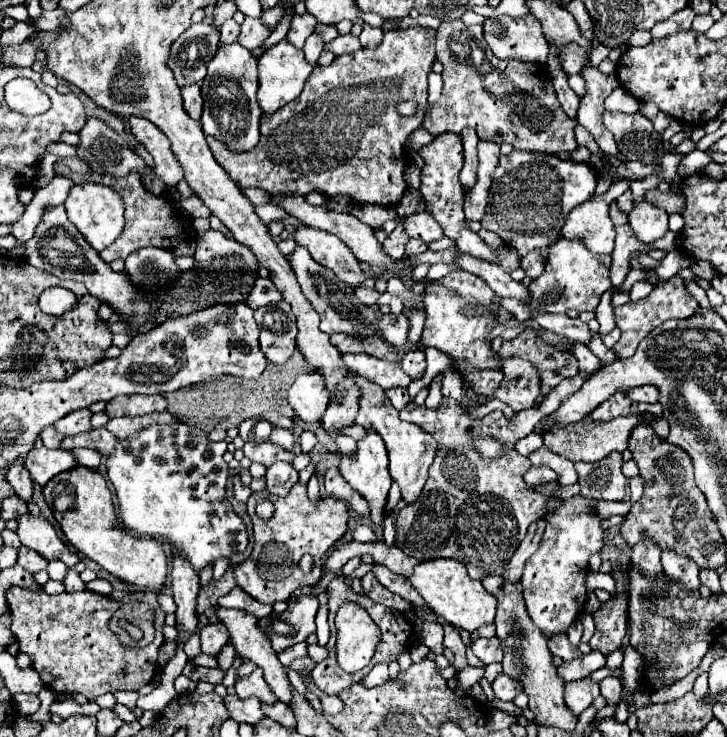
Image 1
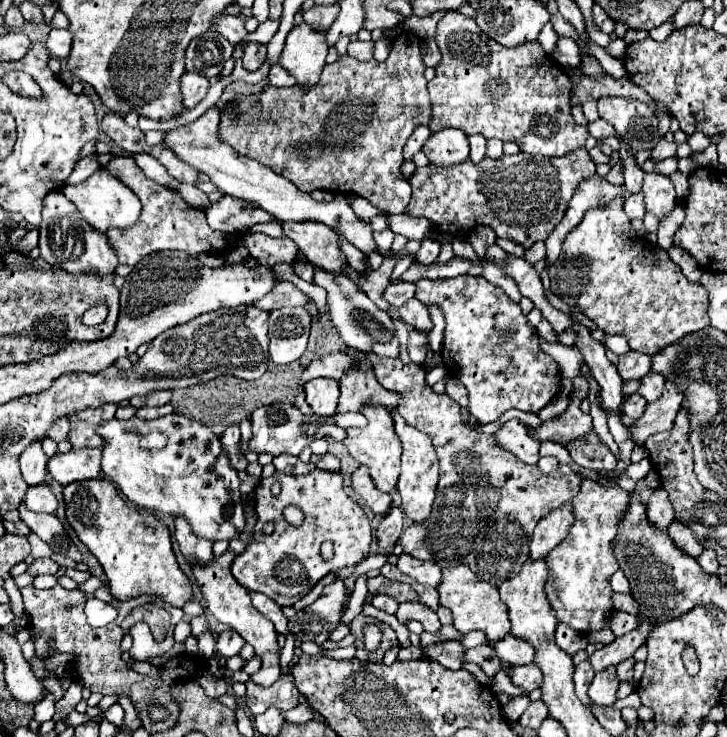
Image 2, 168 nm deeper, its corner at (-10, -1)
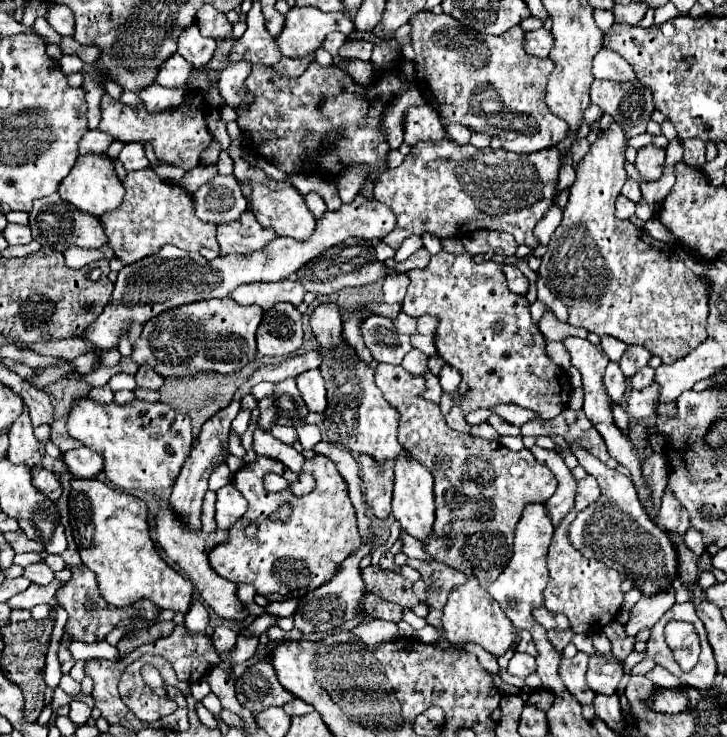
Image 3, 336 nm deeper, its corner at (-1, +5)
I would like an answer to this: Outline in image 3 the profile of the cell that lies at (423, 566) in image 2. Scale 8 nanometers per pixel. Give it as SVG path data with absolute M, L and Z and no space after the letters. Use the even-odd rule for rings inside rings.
M408 559L406 565L414 567L424 583L426 583L426 591L428 591L428 603L436 609L442 609L450 591L454 587L458 587L458 583L464 583L464 575L452 567L448 567L446 563L438 563L438 561L424 561L424 559Z

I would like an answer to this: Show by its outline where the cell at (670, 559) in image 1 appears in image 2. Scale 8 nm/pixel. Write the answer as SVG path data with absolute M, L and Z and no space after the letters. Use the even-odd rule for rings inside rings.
M673 521L669 525L669 537L675 541L675 545L679 545L679 549L683 549L687 555L691 557L699 557L699 553L703 551L703 547L699 545L695 533L691 533L691 529L687 529L687 525L683 525L681 521Z

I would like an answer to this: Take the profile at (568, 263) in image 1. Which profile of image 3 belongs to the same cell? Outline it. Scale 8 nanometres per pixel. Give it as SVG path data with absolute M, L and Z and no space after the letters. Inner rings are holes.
M612 123L600 141L594 141L588 155L576 167L576 181L570 189L570 199L564 209L562 223L554 231L548 251L542 257L540 275L548 289L568 307L568 323L584 327L596 335L610 335L626 345L642 345L652 355L658 355L662 363L674 363L688 355L698 343L706 339L708 299L704 283L684 265L670 245L648 237L630 221L618 221L614 215L614 203L626 181L624 171L624 147L626 135L618 123Z

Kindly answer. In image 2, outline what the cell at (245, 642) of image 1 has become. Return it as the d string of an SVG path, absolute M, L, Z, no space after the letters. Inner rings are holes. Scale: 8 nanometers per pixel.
M227 549L221 557L213 559L211 565L199 565L193 563L193 575L197 579L197 585L203 593L205 599L205 607L213 613L213 617L221 623L225 623L227 627L235 629L247 643L253 645L255 653L263 657L263 665L257 673L251 675L251 679L263 687L269 687L273 681L279 679L281 675L281 667L279 667L279 643L277 643L277 633L273 623L261 615L253 605L251 605L251 597L249 591L245 587L241 587L235 577L231 575L231 563L235 559L235 553L231 549Z

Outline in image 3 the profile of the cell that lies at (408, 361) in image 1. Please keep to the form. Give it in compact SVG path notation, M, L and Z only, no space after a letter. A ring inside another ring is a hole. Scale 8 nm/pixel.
M400 313L400 315L394 319L394 325L396 325L398 333L404 333L404 335L414 335L414 333L416 333L416 319L410 317L410 315Z

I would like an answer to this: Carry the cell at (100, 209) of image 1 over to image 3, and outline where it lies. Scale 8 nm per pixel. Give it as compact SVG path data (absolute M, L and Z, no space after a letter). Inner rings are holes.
M102 153L102 155L80 155L76 159L76 165L72 167L72 171L68 173L68 177L64 177L64 181L60 183L58 193L64 201L72 203L78 211L94 215L94 217L102 217L104 213L118 209L124 201L124 187L122 187L118 175L114 171L114 165L106 153Z

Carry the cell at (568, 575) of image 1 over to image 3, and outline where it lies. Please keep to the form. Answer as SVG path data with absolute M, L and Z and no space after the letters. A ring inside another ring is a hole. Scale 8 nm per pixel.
M588 475L586 479L578 481L576 505L560 521L560 525L554 529L554 537L552 537L550 551L548 551L550 579L548 579L548 585L544 589L544 607L552 613L566 615L572 623L574 633L596 633L602 627L606 627L606 623L610 623L614 619L616 611L622 605L622 597L624 597L624 593L620 591L620 583L624 581L624 575L610 569L610 567L606 567L602 561L586 559L568 539L568 527L572 525L576 515L582 509L586 509L588 505L596 503L600 493L602 493L600 485L594 477Z

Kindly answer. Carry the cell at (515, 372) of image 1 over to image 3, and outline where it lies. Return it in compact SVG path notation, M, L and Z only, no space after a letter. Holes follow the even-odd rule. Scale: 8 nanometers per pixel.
M440 251L430 257L430 263L424 269L412 269L406 271L406 275L410 277L410 287L402 301L402 311L410 317L434 315L438 319L438 329L434 335L438 355L444 359L444 363L456 367L462 373L462 381L468 385L468 391L460 401L462 415L468 415L476 409L492 409L500 403L514 403L536 411L542 419L548 421L566 407L570 395L568 375L562 375L562 369L546 355L544 335L530 319L526 297L508 289L506 277L498 263L474 263L466 253L452 255Z

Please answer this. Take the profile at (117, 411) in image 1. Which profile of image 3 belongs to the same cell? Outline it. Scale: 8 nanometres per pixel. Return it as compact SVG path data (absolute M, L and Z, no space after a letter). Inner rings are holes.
M140 367L136 373L136 385L142 389L150 389L150 391L158 391L162 387L164 379L160 375L154 375L154 371L150 371L148 367Z

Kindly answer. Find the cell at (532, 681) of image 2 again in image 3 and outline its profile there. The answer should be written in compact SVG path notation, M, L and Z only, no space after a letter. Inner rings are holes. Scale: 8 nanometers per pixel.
M514 653L514 657L508 663L508 673L516 675L520 679L526 679L530 673L536 671L536 663L534 657L526 655L526 653Z

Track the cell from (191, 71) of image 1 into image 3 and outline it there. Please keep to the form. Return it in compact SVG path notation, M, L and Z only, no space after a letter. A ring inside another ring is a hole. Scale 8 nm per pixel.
M190 25L178 37L178 53L190 61L194 67L202 67L210 61L212 53L216 51L216 41L204 37L196 25Z

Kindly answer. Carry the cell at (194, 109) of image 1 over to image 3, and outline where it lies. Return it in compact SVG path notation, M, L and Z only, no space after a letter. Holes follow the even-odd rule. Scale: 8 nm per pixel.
M174 53L158 71L156 83L162 87L184 87L190 79L190 73L192 73L190 63L186 63L186 59Z

